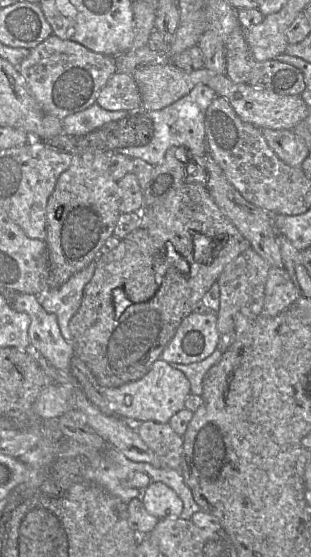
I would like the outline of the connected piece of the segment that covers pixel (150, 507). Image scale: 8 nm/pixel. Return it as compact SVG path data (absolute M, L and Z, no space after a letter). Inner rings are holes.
M152 481L143 490L141 500L145 509L159 519L179 518L183 502L178 494L164 483Z

